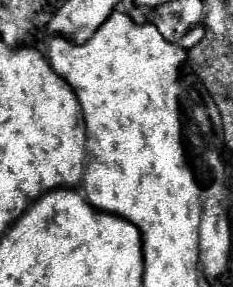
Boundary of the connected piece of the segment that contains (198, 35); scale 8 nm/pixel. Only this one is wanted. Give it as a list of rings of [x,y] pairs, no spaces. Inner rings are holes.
[[[193,26],[193,28],[183,36],[181,46],[183,46],[183,48],[193,48],[193,46],[203,38],[203,34],[205,34],[203,26]]]

